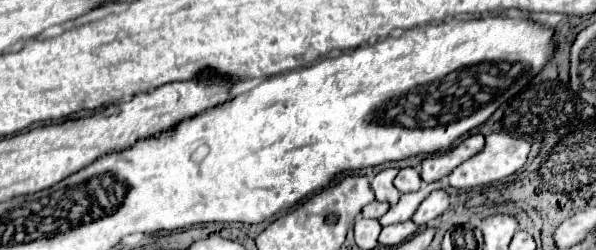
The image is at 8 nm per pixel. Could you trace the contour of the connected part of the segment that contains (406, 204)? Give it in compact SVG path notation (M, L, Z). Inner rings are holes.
M424 184L420 190L416 192L408 192L408 194L402 194L400 200L380 218L380 224L382 226L388 226L388 224L396 224L396 222L406 222L412 218L412 214L416 212L416 208L420 206L420 202L432 192L434 186L430 184Z

